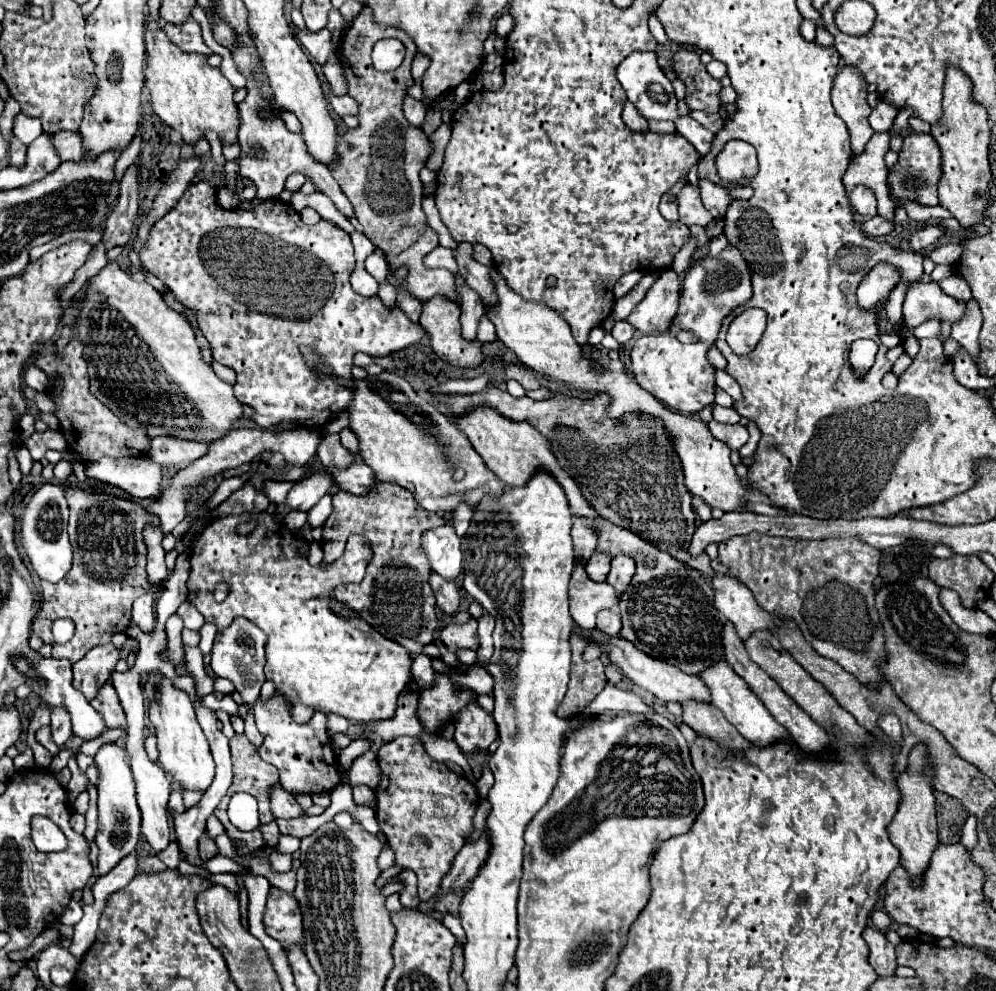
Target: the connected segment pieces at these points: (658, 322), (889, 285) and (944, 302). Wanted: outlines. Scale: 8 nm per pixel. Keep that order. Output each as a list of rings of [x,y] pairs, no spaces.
[[[673,270],[661,274],[649,288],[643,302],[627,316],[627,322],[641,334],[665,332],[679,308],[679,280]]]
[[[877,264],[859,284],[857,290],[857,298],[859,298],[859,306],[863,310],[873,310],[877,308],[877,324],[879,324],[879,332],[887,334],[887,332],[899,332],[903,338],[911,334],[911,330],[907,330],[903,324],[895,326],[889,324],[887,316],[885,316],[885,300],[891,294],[891,290],[895,288],[895,284],[899,282],[899,274],[891,264]]]
[[[935,282],[911,284],[903,302],[903,321],[911,330],[931,318],[957,322],[963,314],[965,304],[947,296]]]

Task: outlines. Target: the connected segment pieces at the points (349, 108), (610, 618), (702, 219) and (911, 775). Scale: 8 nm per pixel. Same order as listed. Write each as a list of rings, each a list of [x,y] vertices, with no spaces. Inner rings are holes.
[[[329,90],[327,98],[329,98],[329,106],[331,106],[339,116],[357,114],[357,102],[353,102],[349,96],[335,96],[335,94]]]
[[[601,610],[601,614],[597,616],[597,628],[603,634],[609,636],[617,636],[621,632],[621,618],[615,610]]]
[[[691,184],[683,186],[683,190],[677,194],[677,206],[679,206],[681,222],[685,222],[685,224],[707,226],[709,222],[713,222],[713,216],[705,210],[705,206],[701,202],[699,188],[695,188]]]
[[[923,744],[913,748],[913,752],[909,754],[909,768],[907,768],[907,772],[899,774],[897,788],[901,792],[901,804],[889,824],[889,838],[901,854],[899,864],[907,870],[913,884],[919,884],[923,880],[925,870],[929,868],[929,860],[931,860],[935,848],[939,846],[937,820],[935,820],[935,794],[933,794],[935,790],[931,786],[931,770],[925,764],[925,746]]]

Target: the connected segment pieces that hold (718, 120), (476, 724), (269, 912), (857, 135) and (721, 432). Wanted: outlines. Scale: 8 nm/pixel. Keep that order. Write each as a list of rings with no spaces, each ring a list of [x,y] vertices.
[[[693,110],[689,114],[691,118],[695,118],[701,126],[705,126],[707,130],[711,130],[713,134],[717,134],[721,128],[723,128],[723,118],[719,114],[705,114],[705,112],[699,112],[699,110]]]
[[[477,700],[469,702],[469,704],[455,716],[453,722],[455,722],[455,742],[459,744],[459,748],[461,748],[463,752],[475,752],[475,748],[487,750],[489,744],[499,736],[499,734],[497,734],[497,724],[495,724],[493,716],[491,716],[489,712],[485,712],[485,710],[477,704]]]
[[[271,886],[267,896],[267,906],[263,912],[265,932],[279,940],[287,950],[293,944],[303,946],[303,916],[299,902],[293,894]]]
[[[841,66],[833,80],[831,98],[837,116],[849,128],[851,148],[857,156],[865,150],[865,144],[873,136],[873,128],[867,122],[871,114],[871,106],[867,104],[867,82],[855,66]]]
[[[715,420],[709,422],[709,432],[713,434],[713,438],[725,442],[725,444],[727,444],[731,450],[735,450],[735,452],[737,452],[737,450],[747,442],[747,438],[749,438],[747,430],[745,430],[741,424],[719,424],[719,422],[715,422]]]

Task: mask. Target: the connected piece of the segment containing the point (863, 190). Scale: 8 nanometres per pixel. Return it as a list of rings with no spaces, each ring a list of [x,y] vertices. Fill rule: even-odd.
[[[855,186],[849,194],[849,200],[851,200],[851,206],[855,208],[857,214],[861,216],[875,216],[877,214],[877,200],[875,200],[875,194],[871,188],[867,186]]]

